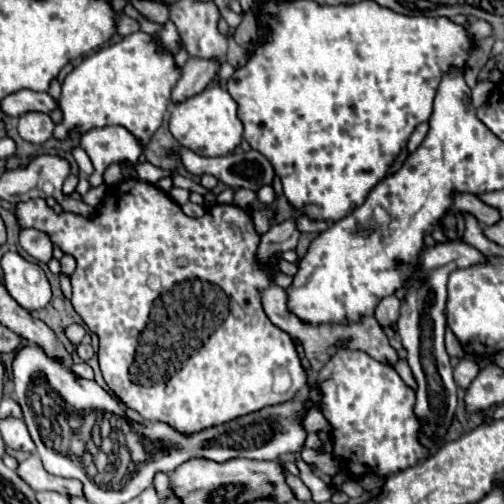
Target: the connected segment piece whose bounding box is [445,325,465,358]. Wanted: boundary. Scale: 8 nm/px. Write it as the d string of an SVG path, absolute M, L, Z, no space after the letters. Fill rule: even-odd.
M448 325L446 326L445 333L445 347L450 357L462 358L465 354L462 345L458 339L456 339L456 336L449 329Z

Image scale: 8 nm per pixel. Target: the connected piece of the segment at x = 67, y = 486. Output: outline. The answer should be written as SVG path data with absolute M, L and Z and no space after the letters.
M30 455L28 459L20 461L16 467L16 473L20 479L24 479L34 491L58 491L58 493L68 493L68 495L82 495L80 481L76 479L64 479L50 475L44 467L38 455Z

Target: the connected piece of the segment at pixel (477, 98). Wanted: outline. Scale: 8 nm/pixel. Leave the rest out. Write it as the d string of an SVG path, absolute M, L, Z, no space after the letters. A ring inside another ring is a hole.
M490 81L478 83L478 85L472 89L472 105L474 105L474 107L480 107L480 105L484 105L484 103L488 101L488 95L490 95L492 87L494 87L494 85L492 85Z

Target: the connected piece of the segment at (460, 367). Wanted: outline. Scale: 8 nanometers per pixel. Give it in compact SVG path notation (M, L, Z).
M460 359L460 363L454 367L454 381L460 389L468 389L468 385L474 381L478 375L478 363L474 359Z

